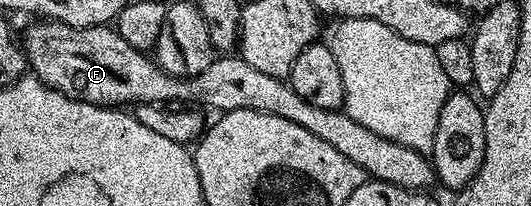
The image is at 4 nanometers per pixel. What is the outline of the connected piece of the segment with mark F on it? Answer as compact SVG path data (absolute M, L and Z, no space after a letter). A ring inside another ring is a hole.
M45 18L34 23L38 24L27 30L24 39L29 71L49 88L55 88L73 100L103 106L181 102L186 106L215 108L218 114L232 110L256 110L288 118L288 122L304 126L304 130L316 134L316 138L324 138L328 146L340 150L346 158L352 158L352 162L356 162L367 177L411 190L426 190L430 183L435 183L433 163L423 153L400 146L400 142L380 138L380 134L372 134L368 126L360 126L360 122L344 110L324 110L322 106L312 106L312 102L300 98L300 94L296 94L283 77L264 74L256 70L256 66L248 66L241 55L219 55L195 76L169 76L147 53L137 52L127 40L120 38L113 27L73 28L59 20Z

